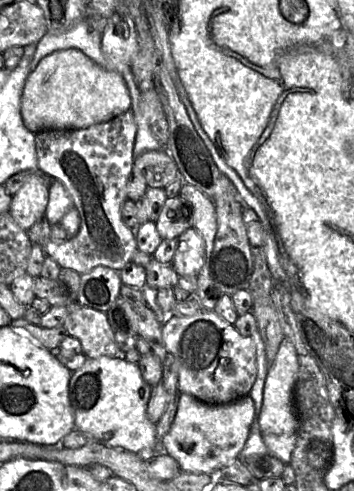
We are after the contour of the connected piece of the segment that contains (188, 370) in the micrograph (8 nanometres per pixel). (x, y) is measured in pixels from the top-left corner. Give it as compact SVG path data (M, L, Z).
M202 310L192 316L167 316L162 337L167 352L178 362L178 393L187 393L210 405L228 404L249 394L257 376L255 343L214 310Z

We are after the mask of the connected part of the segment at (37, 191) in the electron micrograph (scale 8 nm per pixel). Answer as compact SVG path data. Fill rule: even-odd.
M33 172L23 186L12 196L10 215L25 231L45 216L49 201L49 188L46 186L42 173Z

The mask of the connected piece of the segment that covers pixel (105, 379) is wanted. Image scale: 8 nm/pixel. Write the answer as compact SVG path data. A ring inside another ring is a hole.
M124 357L87 359L84 365L72 372L69 397L74 411L75 429L91 435L95 441L111 448L124 448L136 454L166 453L156 436L156 424L147 417L147 406L152 386L142 377L138 363L128 362Z

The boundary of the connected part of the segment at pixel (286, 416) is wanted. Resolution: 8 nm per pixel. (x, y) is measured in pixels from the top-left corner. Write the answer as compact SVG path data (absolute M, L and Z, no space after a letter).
M284 337L268 370L259 415L261 436L269 454L284 464L289 464L296 443L298 419L294 405L294 385L298 370L299 362L295 347L288 338Z

